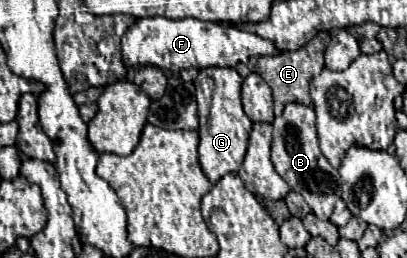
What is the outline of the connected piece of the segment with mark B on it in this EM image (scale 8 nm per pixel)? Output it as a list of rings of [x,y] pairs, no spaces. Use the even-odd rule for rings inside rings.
[[[286,104],[282,116],[274,120],[274,132],[272,132],[272,164],[276,172],[290,184],[290,188],[304,196],[312,212],[320,220],[328,220],[334,202],[340,198],[340,176],[338,170],[330,166],[330,162],[322,156],[318,148],[318,136],[316,136],[316,114],[312,106],[304,104]]]

